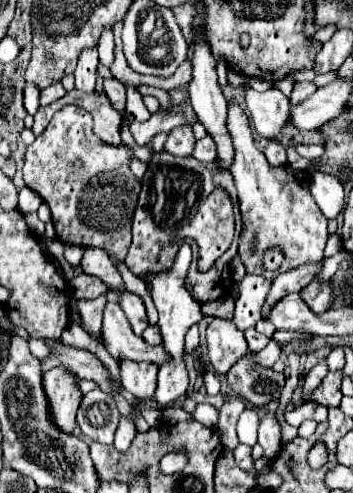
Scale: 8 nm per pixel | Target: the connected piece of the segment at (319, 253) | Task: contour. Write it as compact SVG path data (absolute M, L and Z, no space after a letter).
M230 103L228 107L228 131L236 149L230 173L238 189L242 215L238 255L246 271L264 275L268 269L262 263L262 255L274 247L284 253L284 261L276 271L292 271L308 263L320 263L328 241L328 219L322 215L310 193L310 173L296 171L290 165L278 169L270 167L264 153L256 149L246 113L236 103Z

